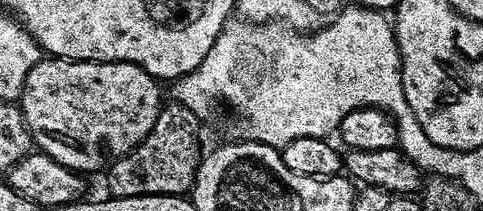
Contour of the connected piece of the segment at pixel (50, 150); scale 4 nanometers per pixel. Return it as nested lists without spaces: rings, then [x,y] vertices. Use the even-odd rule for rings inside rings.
[[[42,58],[32,66],[23,83],[20,97],[22,120],[30,131],[33,147],[60,162],[73,172],[87,174],[128,154],[152,130],[162,109],[159,83],[140,66],[123,60],[63,60]]]

